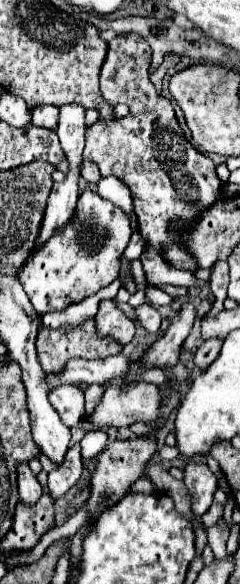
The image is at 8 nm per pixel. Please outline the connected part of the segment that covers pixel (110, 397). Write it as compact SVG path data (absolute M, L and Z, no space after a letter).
M152 383L132 385L108 385L100 405L90 415L90 421L102 427L130 427L136 421L154 423L160 417L162 389Z

